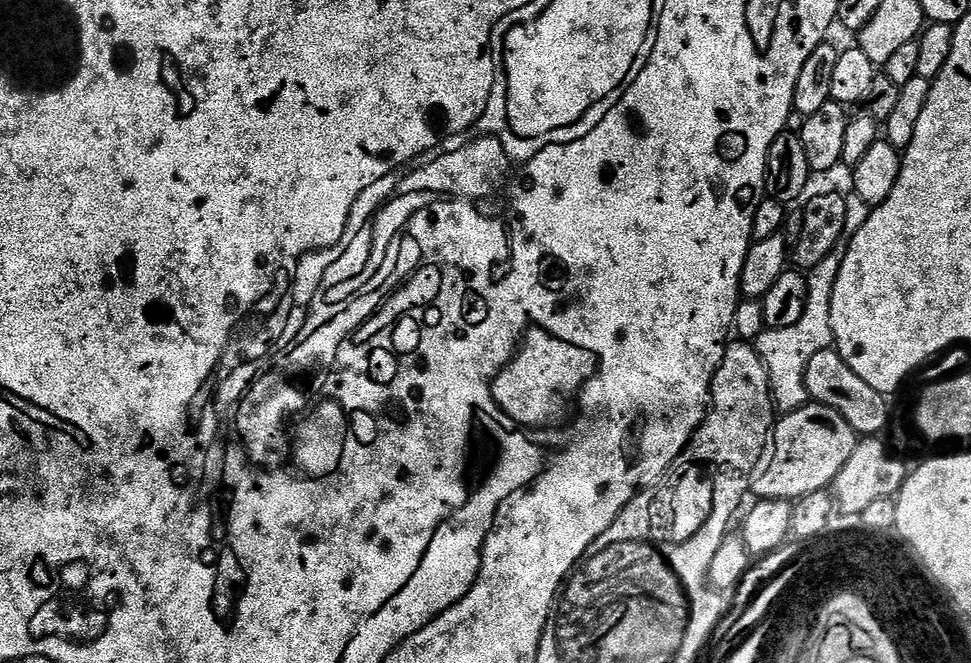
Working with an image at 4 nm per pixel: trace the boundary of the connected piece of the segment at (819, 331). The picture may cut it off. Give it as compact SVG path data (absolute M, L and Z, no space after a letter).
M854 194L848 196L846 202L846 226L842 226L842 238L838 238L834 250L818 262L818 266L807 269L808 289L806 290L806 310L802 310L802 318L794 322L794 326L781 328L765 327L754 339L754 347L768 371L768 390L773 405L781 413L793 412L803 404L809 403L808 391L804 385L806 366L810 366L810 358L822 350L832 348L832 299L834 298L834 282L838 282L838 270L842 270L842 258L846 258L849 242L862 230L870 209L862 198Z

